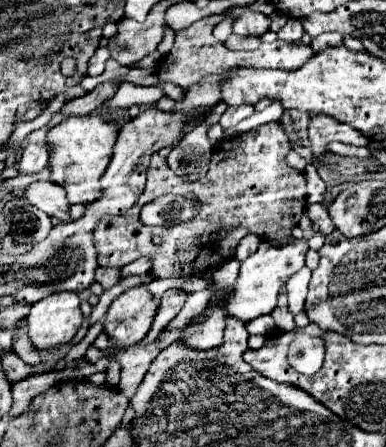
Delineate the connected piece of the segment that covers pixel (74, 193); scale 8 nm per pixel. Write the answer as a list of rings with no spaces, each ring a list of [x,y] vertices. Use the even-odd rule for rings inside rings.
[[[100,115],[68,117],[46,133],[46,145],[50,155],[50,179],[66,189],[70,203],[88,203],[100,195],[100,177],[112,157],[118,127]]]

